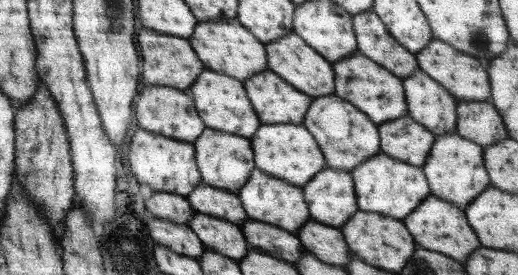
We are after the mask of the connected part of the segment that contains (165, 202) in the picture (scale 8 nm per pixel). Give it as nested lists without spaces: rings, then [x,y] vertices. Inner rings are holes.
[[[152,192],[144,204],[152,216],[174,224],[188,225],[188,220],[196,213],[182,196],[174,196],[167,192]]]

